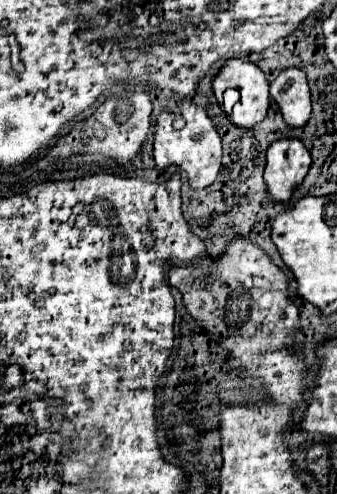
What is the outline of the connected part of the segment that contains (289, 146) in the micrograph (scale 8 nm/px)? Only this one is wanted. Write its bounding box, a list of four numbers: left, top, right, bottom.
[263,138,309,204]

